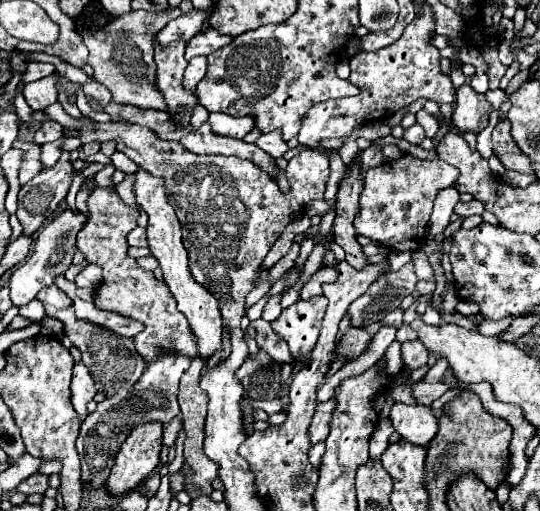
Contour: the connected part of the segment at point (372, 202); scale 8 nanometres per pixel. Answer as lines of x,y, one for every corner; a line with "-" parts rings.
401,155
397,161
369,169
359,199
361,209
353,221
357,235
369,237
373,243
393,251
417,251
425,241
437,191
451,187
453,181
457,181
457,173
453,165
441,159
421,161
411,155

